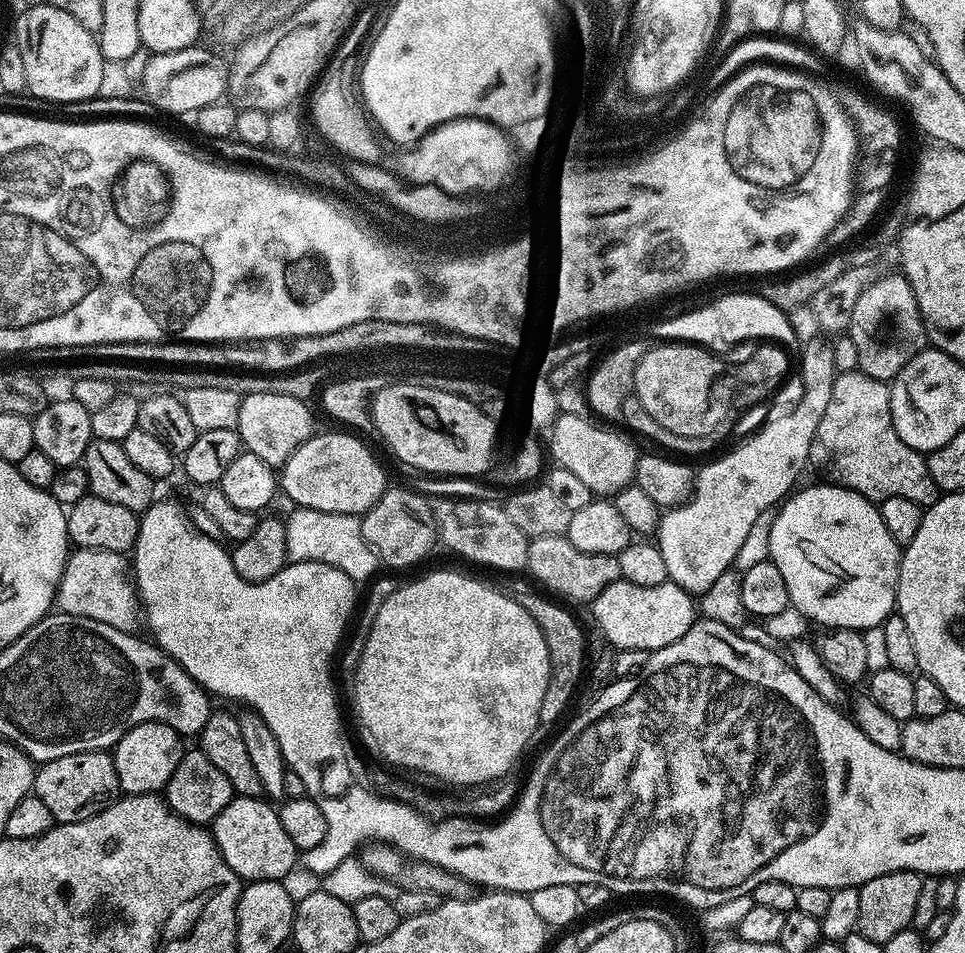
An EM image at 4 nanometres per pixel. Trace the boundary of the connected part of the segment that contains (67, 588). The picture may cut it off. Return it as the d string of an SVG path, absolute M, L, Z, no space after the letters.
M76 548L69 555L54 604L61 612L106 622L106 626L114 626L114 630L135 633L136 627L142 624L142 605L130 571L130 560L122 552Z

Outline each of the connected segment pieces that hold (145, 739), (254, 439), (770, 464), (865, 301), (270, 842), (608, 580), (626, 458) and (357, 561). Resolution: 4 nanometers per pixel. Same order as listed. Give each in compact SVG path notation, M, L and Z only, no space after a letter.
M157 720L142 722L134 726L116 743L111 753L114 770L118 770L118 782L121 793L130 796L150 796L163 793L164 787L170 782L170 774L184 756L185 741L179 732Z
M288 390L255 392L241 399L236 433L240 435L241 445L250 454L258 454L262 462L279 469L290 454L302 446L302 442L313 436L312 412L298 397L291 396Z
M815 338L803 345L804 353L800 356L798 367L804 372L804 380L808 383L808 392L804 392L804 400L800 400L800 408L792 412L785 420L776 420L776 424L768 424L756 440L752 440L740 452L725 451L725 456L712 460L704 469L696 472L696 487L692 497L684 504L665 511L658 525L658 543L662 550L662 558L666 562L669 581L682 586L687 592L699 594L718 579L723 572L735 565L736 555L746 539L750 526L754 526L754 518L758 514L775 509L797 487L796 479L800 471L809 467L810 446L814 442L814 430L818 430L818 422L826 405L830 403L830 390L834 386L838 371L835 366L835 350L831 343Z
M902 274L896 276L878 275L868 284L854 303L852 320L860 320L872 336L876 336L876 344L860 344L858 348L859 371L870 378L878 378L885 382L895 380L896 375L923 352L929 343L928 332L918 310L918 302L914 298L914 290L910 290L910 282Z
M233 795L226 810L222 810L222 814L218 814L218 818L210 825L211 834L226 866L230 866L230 870L234 870L241 881L281 881L288 871L297 867L296 846L290 834L283 829L279 811L271 806L267 799L260 796Z
M567 535L563 536L533 536L528 542L527 571L541 584L541 589L547 590L553 597L561 601L573 600L576 604L591 605L592 601L606 590L616 580L620 579L618 556L610 554L586 554L570 542Z
M567 412L557 416L552 426L550 439L553 458L559 467L574 470L574 474L578 474L578 478L582 478L582 482L586 482L586 486L590 486L597 497L615 497L617 492L635 481L638 451L626 437L619 436L576 412Z
M299 506L293 507L291 510L293 512L284 520L289 561L329 564L342 570L351 580L357 582L371 581L377 575L378 557L376 551L368 545L362 534L361 517Z

